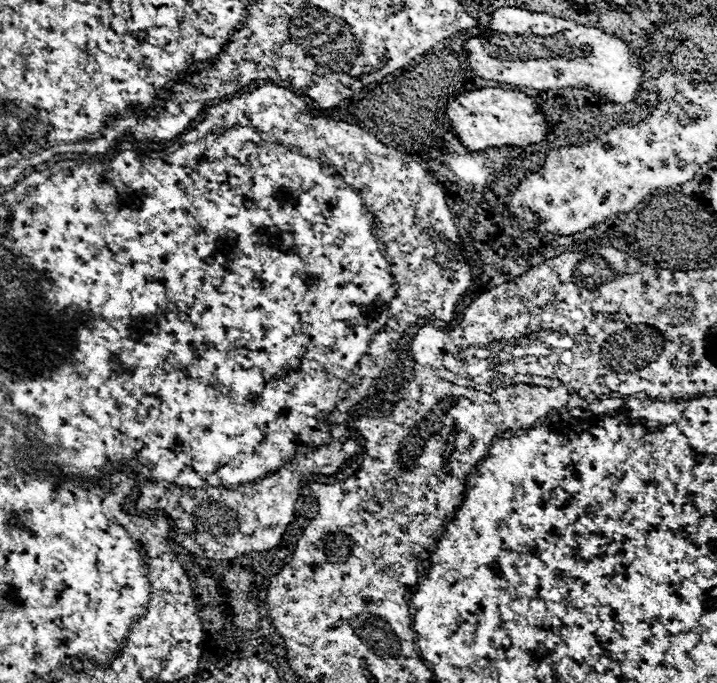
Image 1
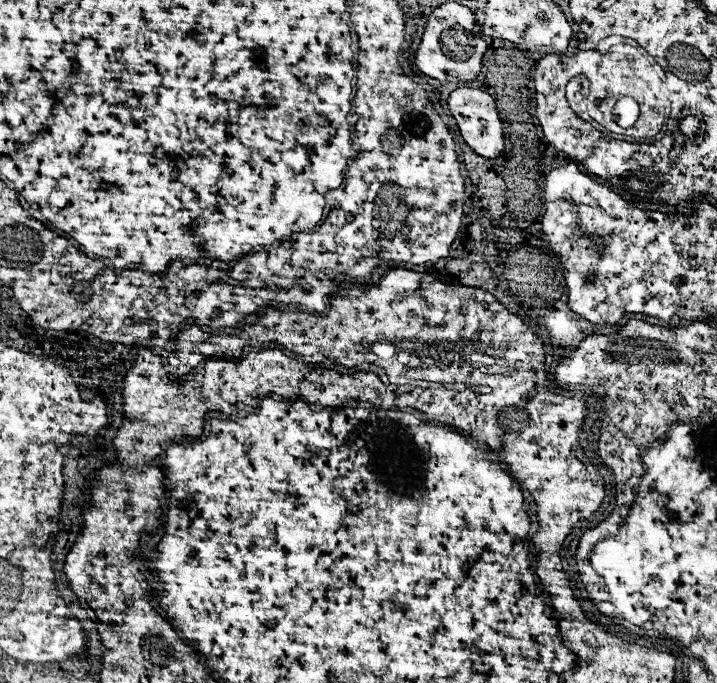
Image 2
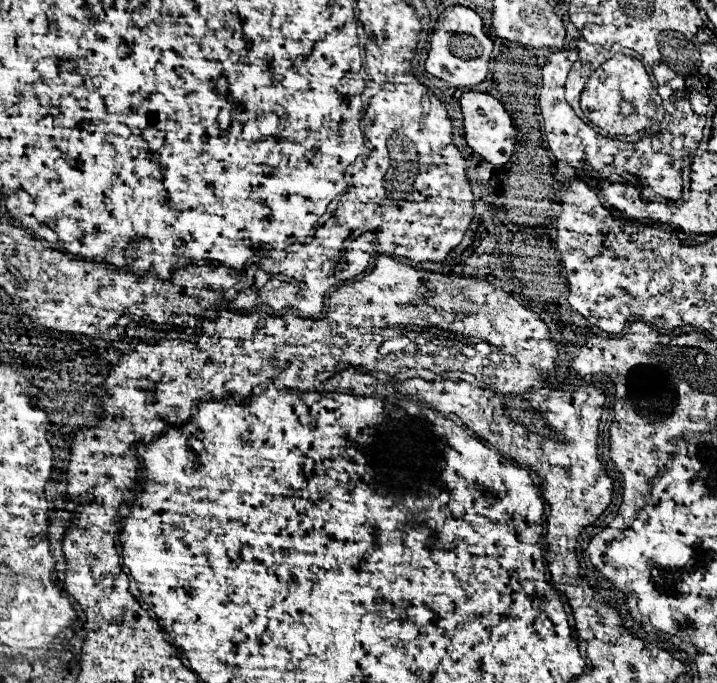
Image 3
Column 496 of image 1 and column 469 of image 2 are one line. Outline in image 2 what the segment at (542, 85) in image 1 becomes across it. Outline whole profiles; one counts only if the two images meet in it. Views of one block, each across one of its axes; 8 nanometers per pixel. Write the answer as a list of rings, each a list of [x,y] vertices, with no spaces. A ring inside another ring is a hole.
[[[446,2],[428,18],[426,30],[422,34],[420,48],[416,52],[416,66],[422,74],[436,78],[440,82],[472,82],[480,74],[482,58],[488,50],[488,44],[482,38],[476,38],[474,34],[476,16],[458,2]]]

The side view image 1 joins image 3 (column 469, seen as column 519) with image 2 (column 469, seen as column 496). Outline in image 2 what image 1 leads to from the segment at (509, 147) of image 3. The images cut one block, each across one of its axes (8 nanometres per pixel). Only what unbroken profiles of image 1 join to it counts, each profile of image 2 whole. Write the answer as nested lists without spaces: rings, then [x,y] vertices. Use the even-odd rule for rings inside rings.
[[[456,88],[450,94],[448,106],[452,110],[452,116],[458,122],[458,128],[462,132],[462,138],[466,140],[466,144],[480,154],[482,158],[498,158],[504,152],[504,130],[502,130],[502,120],[498,116],[496,104],[492,100],[492,96],[484,90],[478,88]]]

